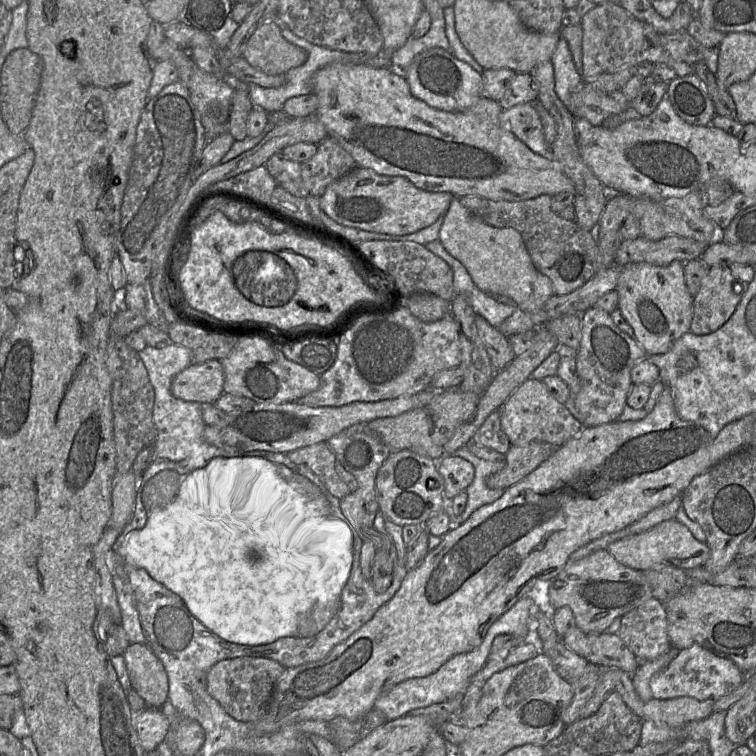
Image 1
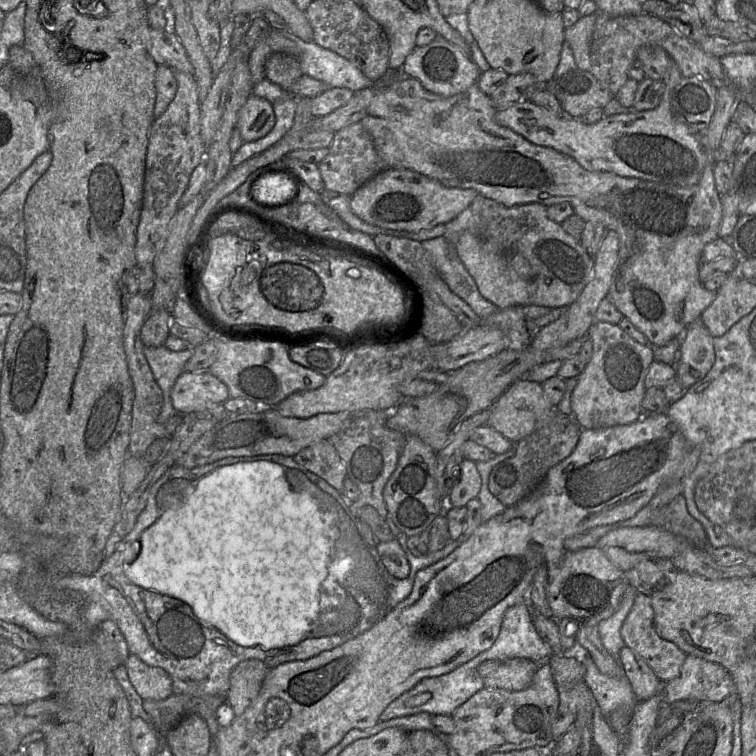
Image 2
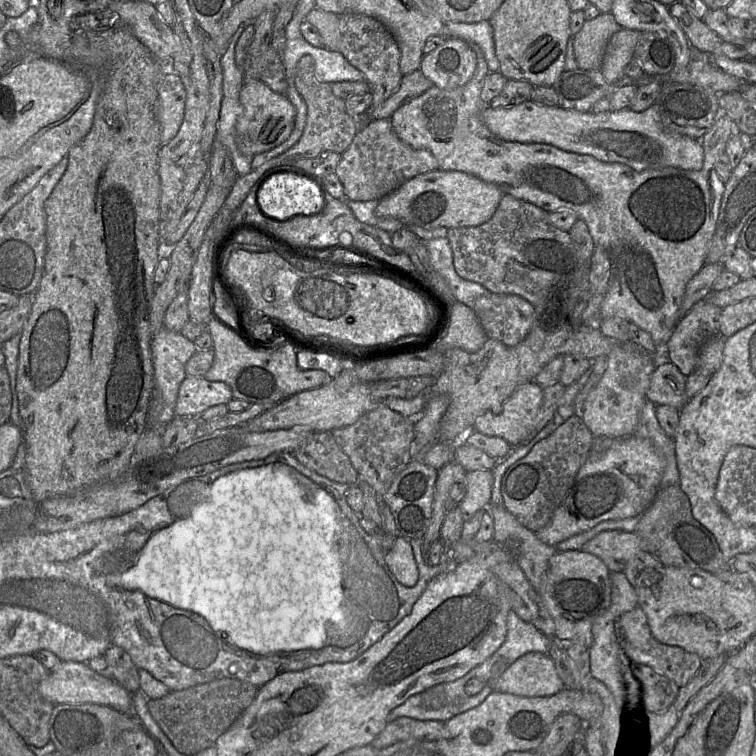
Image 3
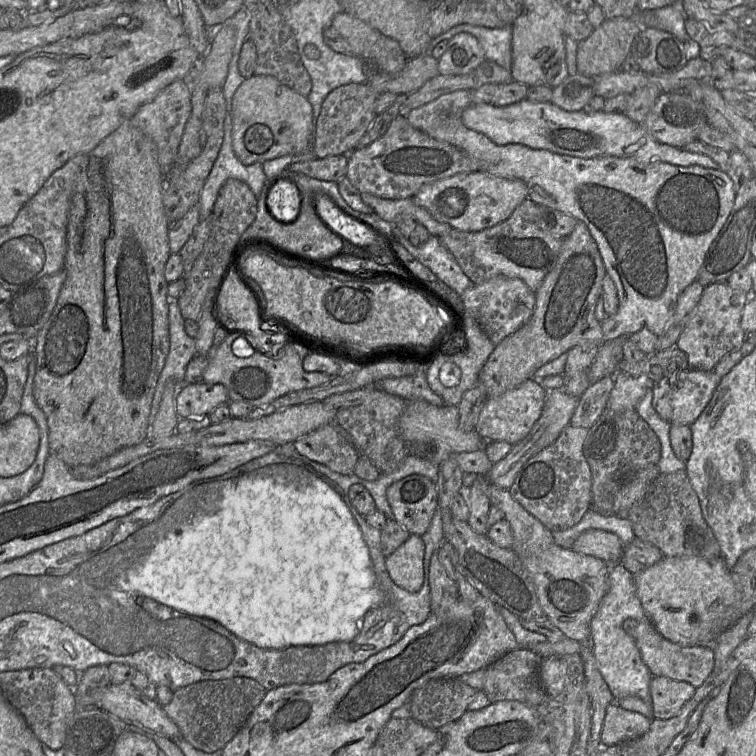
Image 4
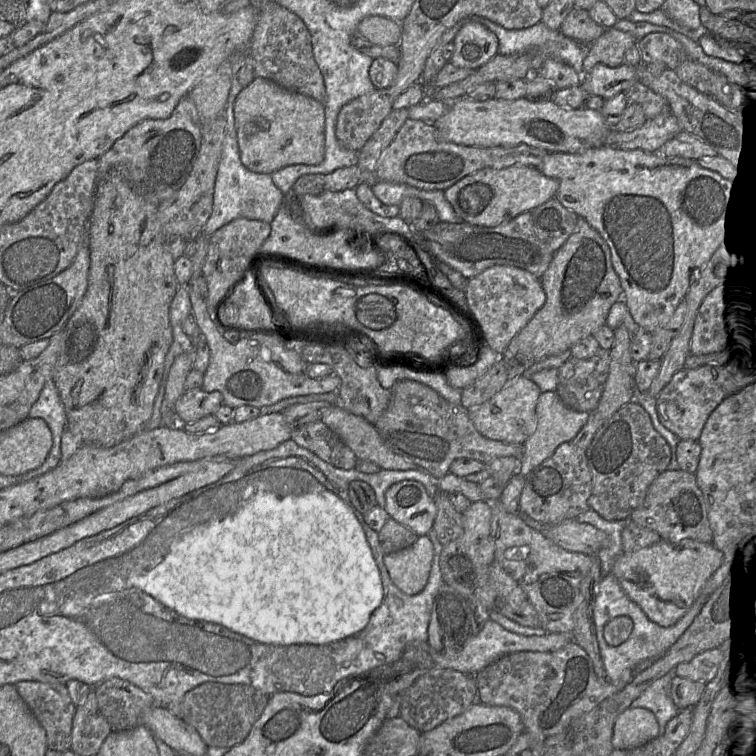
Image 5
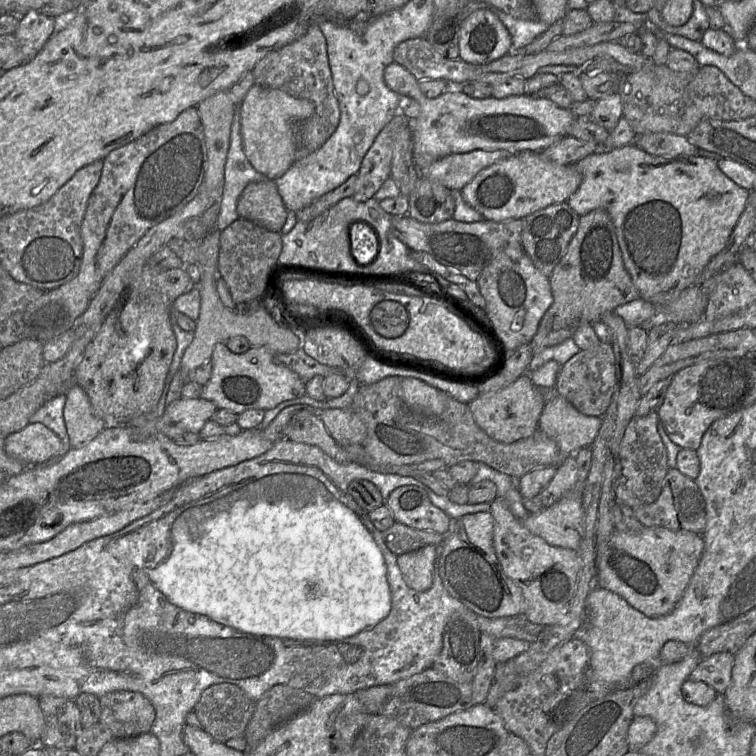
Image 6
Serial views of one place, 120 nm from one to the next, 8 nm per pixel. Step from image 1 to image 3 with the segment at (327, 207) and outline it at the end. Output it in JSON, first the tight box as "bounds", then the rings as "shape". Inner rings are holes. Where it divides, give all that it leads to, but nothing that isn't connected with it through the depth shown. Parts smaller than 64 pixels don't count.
{"bounds":[375,170,503,229],"shape":[[[434,170],[409,179],[398,189],[380,198],[375,213],[425,229],[474,227],[492,218],[503,195],[496,184],[473,175],[460,171]]]}

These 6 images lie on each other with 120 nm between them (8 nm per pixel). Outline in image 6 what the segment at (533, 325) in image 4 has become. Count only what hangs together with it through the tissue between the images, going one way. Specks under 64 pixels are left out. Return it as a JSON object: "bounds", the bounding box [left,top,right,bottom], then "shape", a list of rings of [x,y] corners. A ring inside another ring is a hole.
{"bounds":[530,209,640,355],"shape":[[[595,209],[580,216],[577,232],[549,276],[549,282],[553,302],[530,341],[533,355],[572,338],[580,326],[594,324],[605,313],[640,298],[624,266],[613,222],[604,209]]]}

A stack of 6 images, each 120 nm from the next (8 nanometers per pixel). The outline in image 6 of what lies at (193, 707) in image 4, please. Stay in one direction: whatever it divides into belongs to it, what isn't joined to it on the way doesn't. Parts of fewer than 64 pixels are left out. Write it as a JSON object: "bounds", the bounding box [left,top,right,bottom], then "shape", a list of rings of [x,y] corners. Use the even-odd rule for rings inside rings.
{"bounds":[193,683,256,743],"shape":[[[220,683],[204,690],[193,711],[199,719],[201,728],[215,740],[225,743],[236,737],[245,737],[247,725],[256,709],[256,703],[235,684]]]}

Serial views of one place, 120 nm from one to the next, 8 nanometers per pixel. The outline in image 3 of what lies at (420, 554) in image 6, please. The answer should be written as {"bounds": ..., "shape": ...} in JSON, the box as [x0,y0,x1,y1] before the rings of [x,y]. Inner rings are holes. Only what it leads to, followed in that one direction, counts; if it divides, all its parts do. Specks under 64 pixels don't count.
{"bounds":[384,535,419,587],"shape":[[[398,535],[391,550],[384,554],[384,558],[389,570],[400,584],[406,587],[416,585],[419,571],[409,539]]]}

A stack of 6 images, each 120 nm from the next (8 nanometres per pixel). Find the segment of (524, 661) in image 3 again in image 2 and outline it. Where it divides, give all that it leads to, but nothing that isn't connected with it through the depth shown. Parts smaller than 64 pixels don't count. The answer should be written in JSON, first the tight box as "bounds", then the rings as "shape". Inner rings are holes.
{"bounds":[484,658,538,690],"shape":[[[525,658],[501,661],[499,666],[484,678],[484,688],[524,690],[530,686],[537,668],[538,663]]]}

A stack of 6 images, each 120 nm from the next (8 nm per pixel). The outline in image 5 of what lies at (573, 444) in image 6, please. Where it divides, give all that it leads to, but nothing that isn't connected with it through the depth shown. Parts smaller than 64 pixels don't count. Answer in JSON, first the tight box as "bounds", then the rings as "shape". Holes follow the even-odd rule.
{"bounds":[515,391,587,476],"shape":[[[556,391],[542,392],[536,405],[537,424],[534,433],[522,445],[523,455],[515,475],[526,476],[533,468],[551,457],[557,447],[564,442],[571,442],[586,424],[587,412],[578,412],[567,407]]]}

